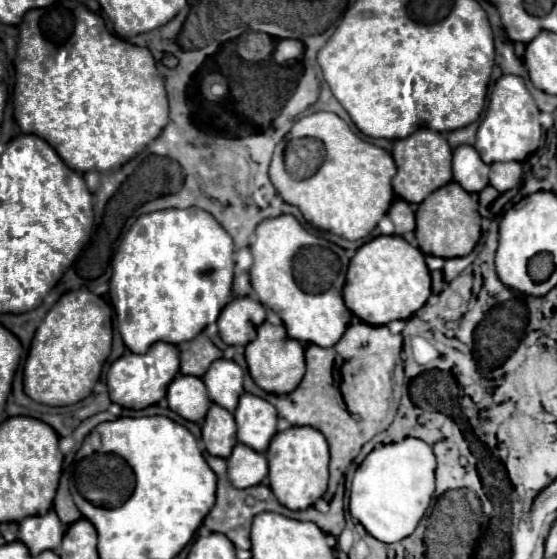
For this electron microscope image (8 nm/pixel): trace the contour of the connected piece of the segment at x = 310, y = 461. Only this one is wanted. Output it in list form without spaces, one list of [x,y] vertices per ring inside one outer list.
[[[292,426],[278,432],[268,450],[266,460],[270,466],[270,488],[276,498],[290,510],[306,510],[312,506],[328,486],[328,444],[312,426]]]

